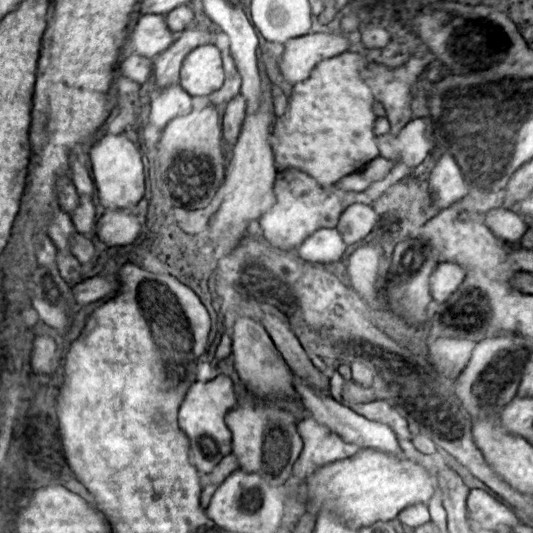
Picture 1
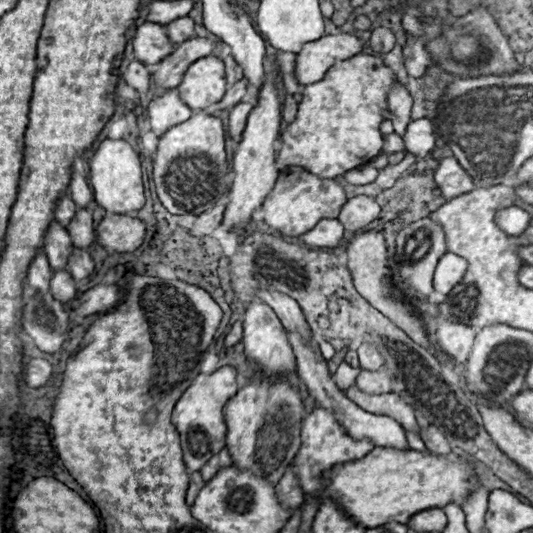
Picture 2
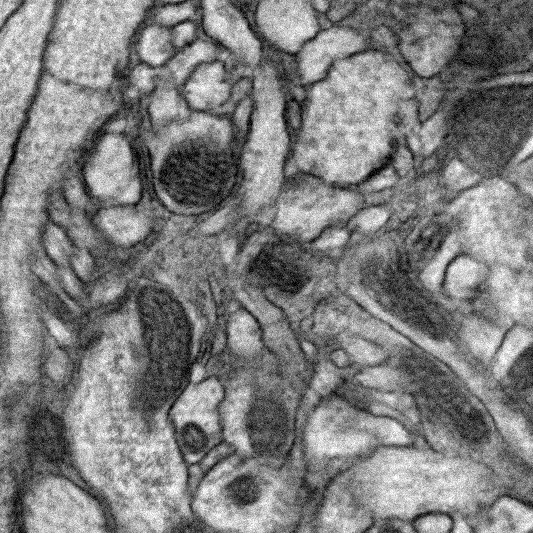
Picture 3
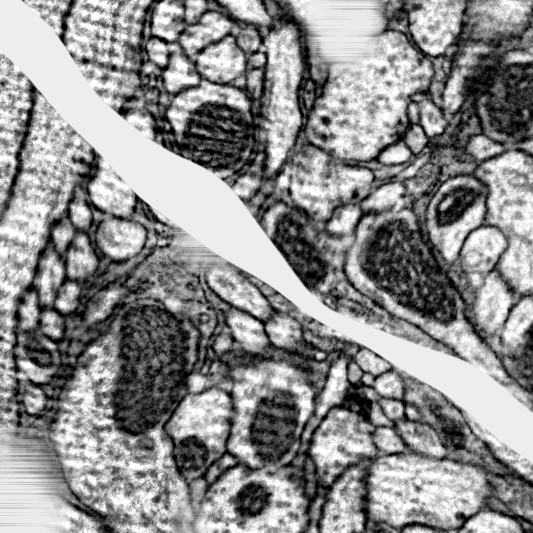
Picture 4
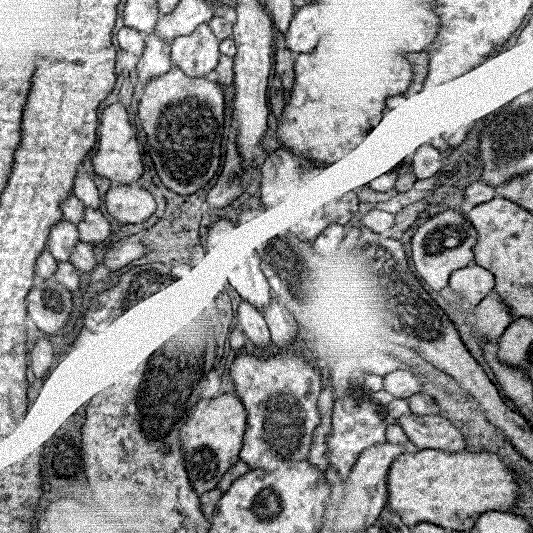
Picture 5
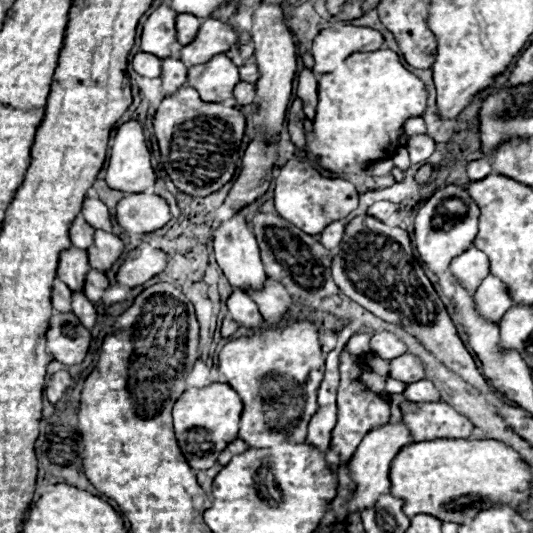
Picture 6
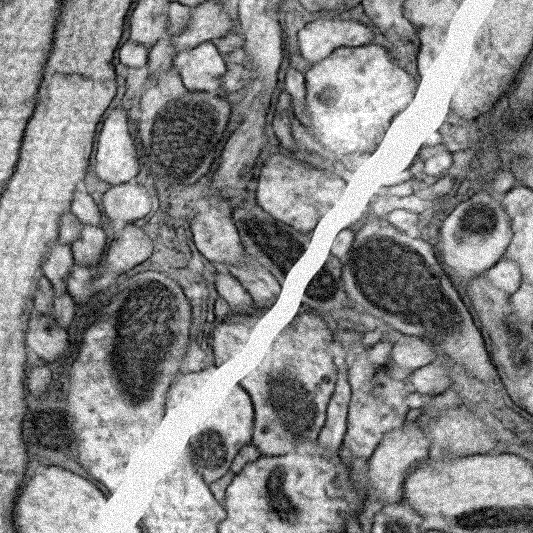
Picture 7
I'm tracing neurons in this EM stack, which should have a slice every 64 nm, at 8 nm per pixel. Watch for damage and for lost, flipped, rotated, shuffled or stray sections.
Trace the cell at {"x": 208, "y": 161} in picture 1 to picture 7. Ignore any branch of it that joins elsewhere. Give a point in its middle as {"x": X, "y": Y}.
{"x": 180, "y": 130}

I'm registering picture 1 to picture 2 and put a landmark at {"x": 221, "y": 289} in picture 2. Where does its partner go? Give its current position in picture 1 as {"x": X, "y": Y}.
{"x": 210, "y": 295}

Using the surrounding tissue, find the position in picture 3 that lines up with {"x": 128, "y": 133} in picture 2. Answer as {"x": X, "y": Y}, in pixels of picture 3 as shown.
{"x": 126, "y": 131}

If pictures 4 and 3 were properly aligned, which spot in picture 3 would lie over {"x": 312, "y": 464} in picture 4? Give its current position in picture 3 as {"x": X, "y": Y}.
{"x": 311, "y": 455}

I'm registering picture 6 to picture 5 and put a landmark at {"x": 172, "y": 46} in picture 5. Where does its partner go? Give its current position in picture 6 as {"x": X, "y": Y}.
{"x": 186, "y": 75}

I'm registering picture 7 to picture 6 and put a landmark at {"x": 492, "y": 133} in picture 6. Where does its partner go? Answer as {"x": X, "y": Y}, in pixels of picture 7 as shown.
{"x": 508, "y": 142}

